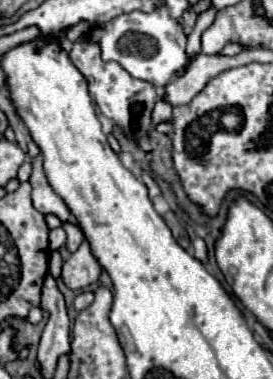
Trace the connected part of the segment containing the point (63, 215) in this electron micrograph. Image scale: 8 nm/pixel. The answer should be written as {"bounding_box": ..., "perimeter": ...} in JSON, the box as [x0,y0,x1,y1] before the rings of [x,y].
{"bounding_box":[29,154,79,224],"perimeter":[[[37,154],[31,160],[33,174],[31,174],[29,182],[33,186],[33,206],[35,206],[35,210],[39,210],[41,214],[55,214],[61,222],[79,224],[77,218],[71,216],[71,210],[67,208],[67,204],[63,204],[63,198],[53,192],[51,184],[45,178],[45,172],[43,172],[41,162],[43,162],[43,156],[41,154]]]}

